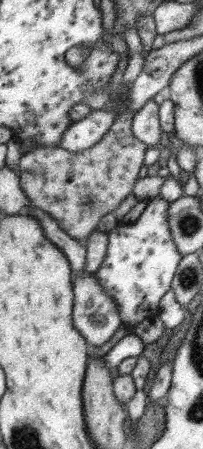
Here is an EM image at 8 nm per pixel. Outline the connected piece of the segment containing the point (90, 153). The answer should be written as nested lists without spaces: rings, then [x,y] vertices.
[[[110,79],[102,89],[86,89],[84,104],[93,110],[110,113],[119,111],[117,120],[110,131],[95,146],[85,152],[71,152],[52,146],[41,146],[26,153],[18,166],[21,188],[32,203],[55,218],[58,224],[72,238],[84,240],[92,232],[98,232],[98,224],[106,214],[116,208],[134,192],[138,174],[145,165],[147,145],[133,132],[135,112],[128,107],[132,94],[132,84],[120,83],[114,92],[114,82]]]

